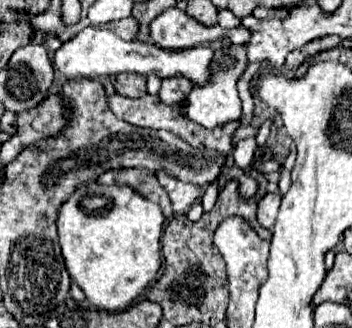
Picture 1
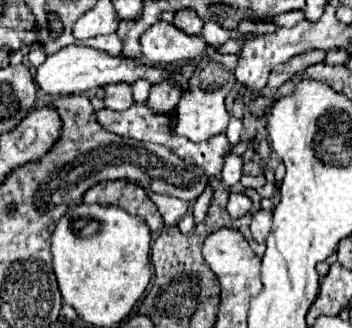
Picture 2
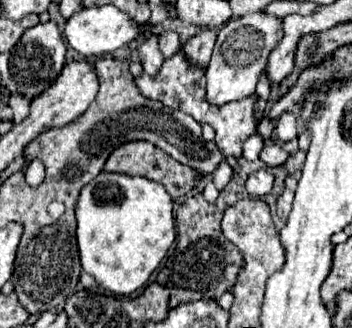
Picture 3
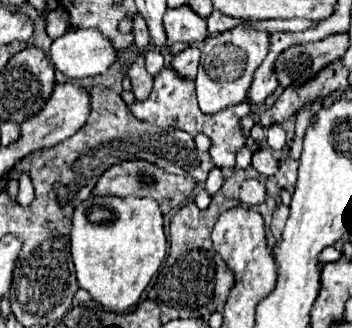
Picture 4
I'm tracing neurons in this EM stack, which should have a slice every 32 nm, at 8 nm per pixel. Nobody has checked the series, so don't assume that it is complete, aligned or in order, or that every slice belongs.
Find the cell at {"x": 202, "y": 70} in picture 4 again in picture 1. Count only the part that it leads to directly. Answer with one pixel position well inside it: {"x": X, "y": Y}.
{"x": 213, "y": 105}

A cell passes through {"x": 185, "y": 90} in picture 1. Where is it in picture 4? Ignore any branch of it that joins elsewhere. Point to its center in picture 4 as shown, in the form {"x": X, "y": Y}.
{"x": 187, "y": 63}

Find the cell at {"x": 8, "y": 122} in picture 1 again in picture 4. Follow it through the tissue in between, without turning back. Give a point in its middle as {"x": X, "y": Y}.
{"x": 9, "y": 132}

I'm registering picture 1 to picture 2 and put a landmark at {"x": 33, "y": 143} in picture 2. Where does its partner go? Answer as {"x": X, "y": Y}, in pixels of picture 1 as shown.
{"x": 50, "y": 126}

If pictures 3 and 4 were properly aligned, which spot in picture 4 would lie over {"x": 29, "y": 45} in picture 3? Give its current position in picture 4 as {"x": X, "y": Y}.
{"x": 16, "y": 67}

